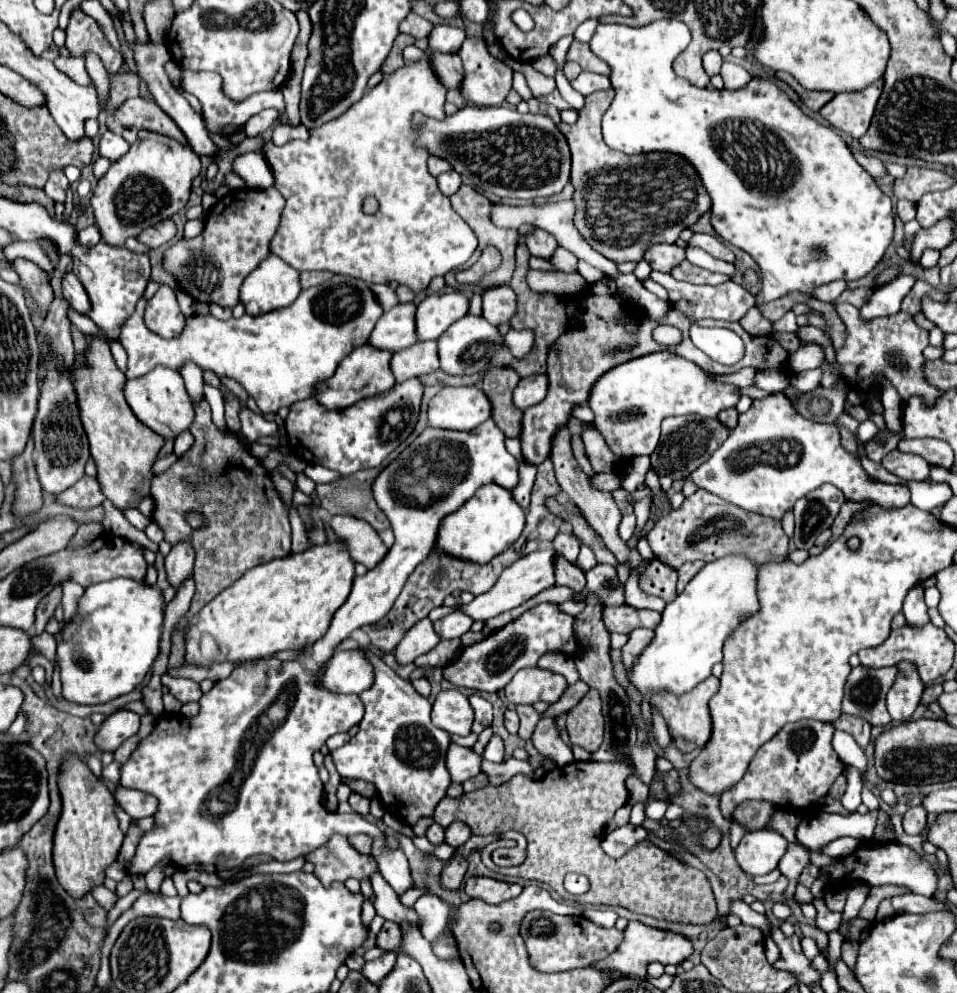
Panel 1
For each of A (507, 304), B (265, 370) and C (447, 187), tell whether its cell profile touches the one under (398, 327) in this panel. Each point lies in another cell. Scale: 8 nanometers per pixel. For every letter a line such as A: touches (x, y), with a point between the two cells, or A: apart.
A: apart
B: touches (374, 326)
C: apart

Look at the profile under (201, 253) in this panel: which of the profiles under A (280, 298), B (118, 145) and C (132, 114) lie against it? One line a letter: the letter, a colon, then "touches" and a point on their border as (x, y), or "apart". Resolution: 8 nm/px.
A: touches (247, 275)
B: apart
C: apart

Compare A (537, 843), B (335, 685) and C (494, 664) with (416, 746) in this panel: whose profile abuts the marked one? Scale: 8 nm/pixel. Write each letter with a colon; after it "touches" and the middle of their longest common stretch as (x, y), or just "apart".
A: touches (436, 805)
B: touches (373, 670)
C: apart

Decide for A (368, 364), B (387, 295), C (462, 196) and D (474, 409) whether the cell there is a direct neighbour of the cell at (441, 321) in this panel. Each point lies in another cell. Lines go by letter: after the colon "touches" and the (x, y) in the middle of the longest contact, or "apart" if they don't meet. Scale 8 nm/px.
A: apart
B: apart
C: touches (458, 290)
D: apart

